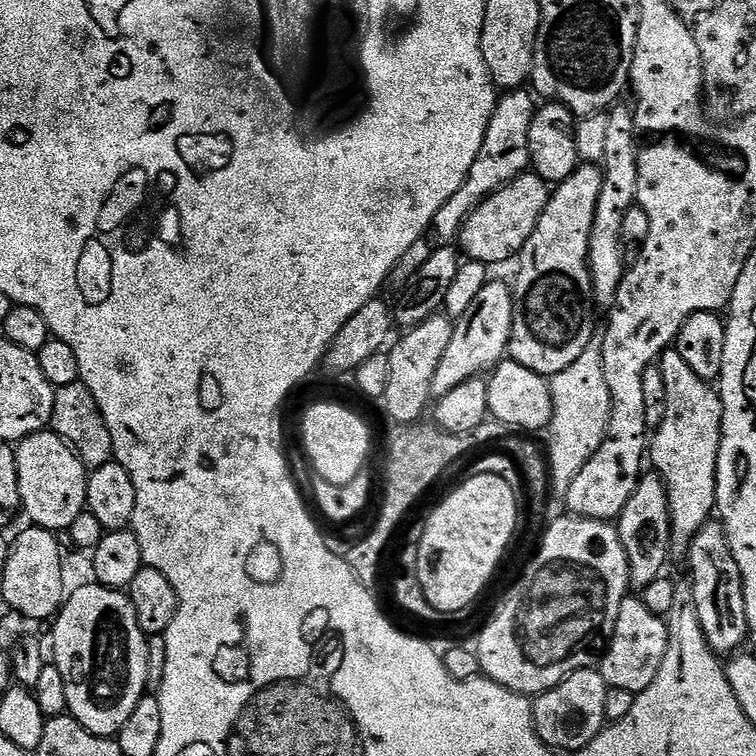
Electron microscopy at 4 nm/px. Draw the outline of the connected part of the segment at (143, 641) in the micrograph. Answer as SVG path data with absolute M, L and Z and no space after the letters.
M89 582L71 589L52 626L50 656L66 682L68 712L86 730L115 737L146 695L148 637L138 626L132 601L123 591Z

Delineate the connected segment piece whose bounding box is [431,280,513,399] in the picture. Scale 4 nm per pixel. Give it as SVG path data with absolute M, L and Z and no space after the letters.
M490 280L478 292L466 314L455 321L449 346L434 374L432 394L440 399L462 382L475 379L495 367L505 357L510 334L513 330L513 298L511 287L506 283Z

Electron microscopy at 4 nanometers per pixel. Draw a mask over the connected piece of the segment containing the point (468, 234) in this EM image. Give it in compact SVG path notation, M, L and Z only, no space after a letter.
M529 170L522 176L514 177L506 186L487 196L460 227L458 244L463 255L489 266L500 264L511 256L512 259L519 257L530 234L534 234L538 226L538 218L542 218L542 210L546 210L549 195L549 184L534 171Z

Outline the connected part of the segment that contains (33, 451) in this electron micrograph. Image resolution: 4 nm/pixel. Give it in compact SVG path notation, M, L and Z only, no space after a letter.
M51 430L36 432L15 445L16 465L18 466L18 490L20 491L20 508L29 516L31 523L48 532L63 533L88 507L89 469L72 451L72 447Z

